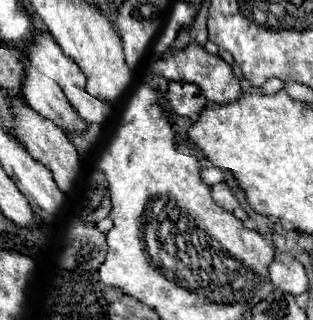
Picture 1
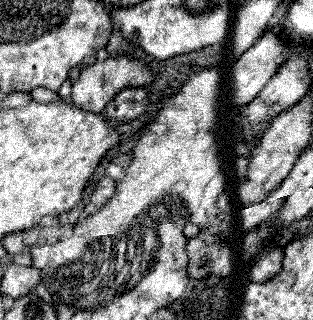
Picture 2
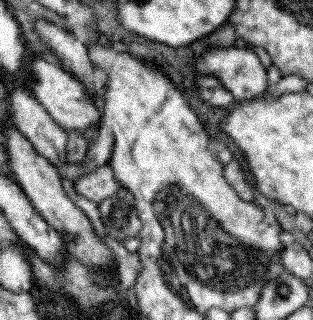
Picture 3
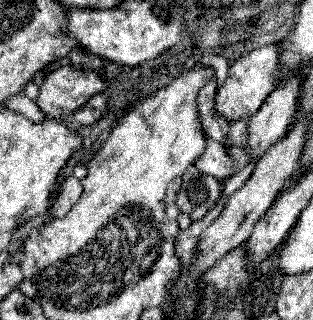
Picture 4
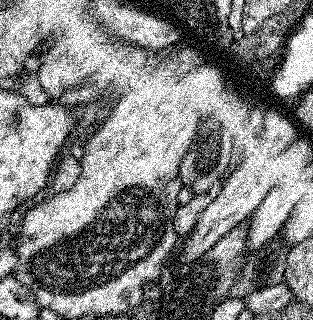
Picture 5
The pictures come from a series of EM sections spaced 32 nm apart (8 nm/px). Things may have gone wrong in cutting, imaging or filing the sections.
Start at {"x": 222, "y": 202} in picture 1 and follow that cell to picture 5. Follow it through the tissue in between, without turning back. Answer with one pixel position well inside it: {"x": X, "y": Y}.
{"x": 69, "y": 171}

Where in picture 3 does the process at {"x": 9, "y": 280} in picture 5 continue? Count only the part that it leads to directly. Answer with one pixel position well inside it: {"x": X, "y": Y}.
{"x": 282, "y": 296}

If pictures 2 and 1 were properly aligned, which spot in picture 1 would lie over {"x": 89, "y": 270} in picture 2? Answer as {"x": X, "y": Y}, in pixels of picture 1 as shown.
{"x": 220, "y": 266}

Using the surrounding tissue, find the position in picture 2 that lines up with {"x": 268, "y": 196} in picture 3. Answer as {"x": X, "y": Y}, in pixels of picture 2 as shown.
{"x": 65, "y": 209}

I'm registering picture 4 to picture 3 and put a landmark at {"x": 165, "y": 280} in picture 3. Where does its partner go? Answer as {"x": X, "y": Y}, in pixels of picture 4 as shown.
{"x": 153, "y": 261}

